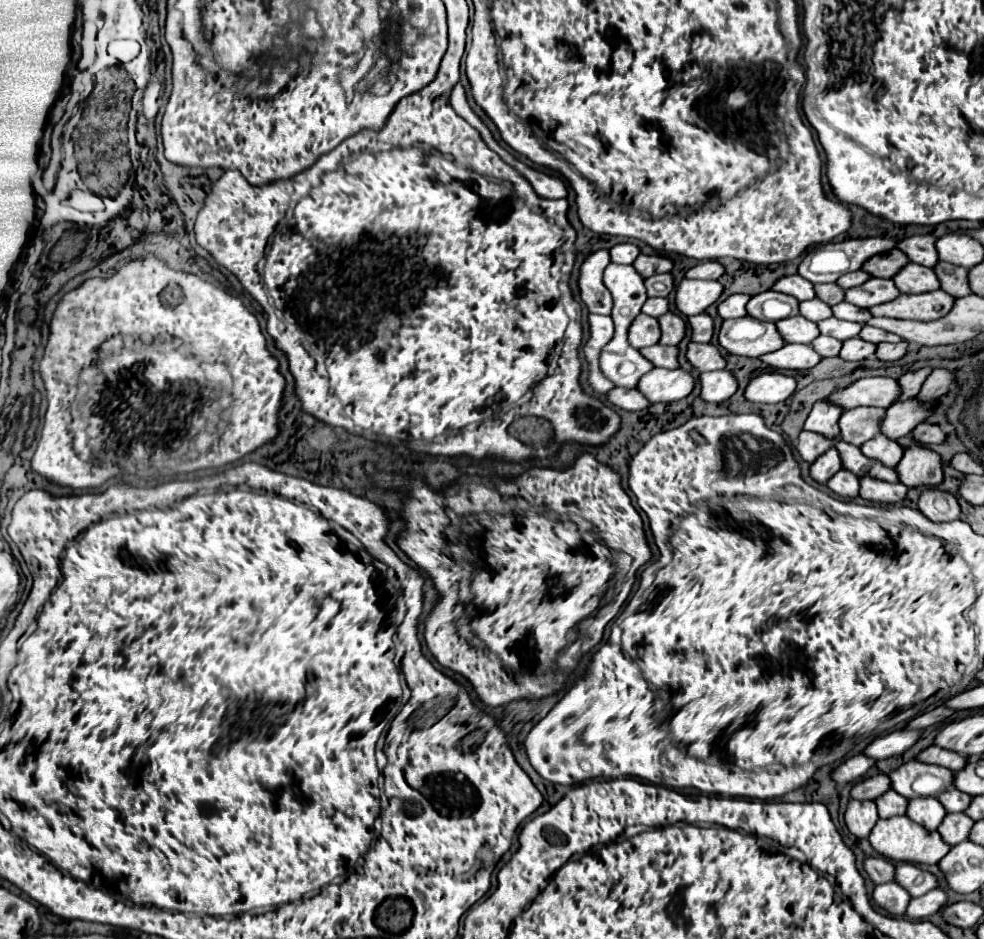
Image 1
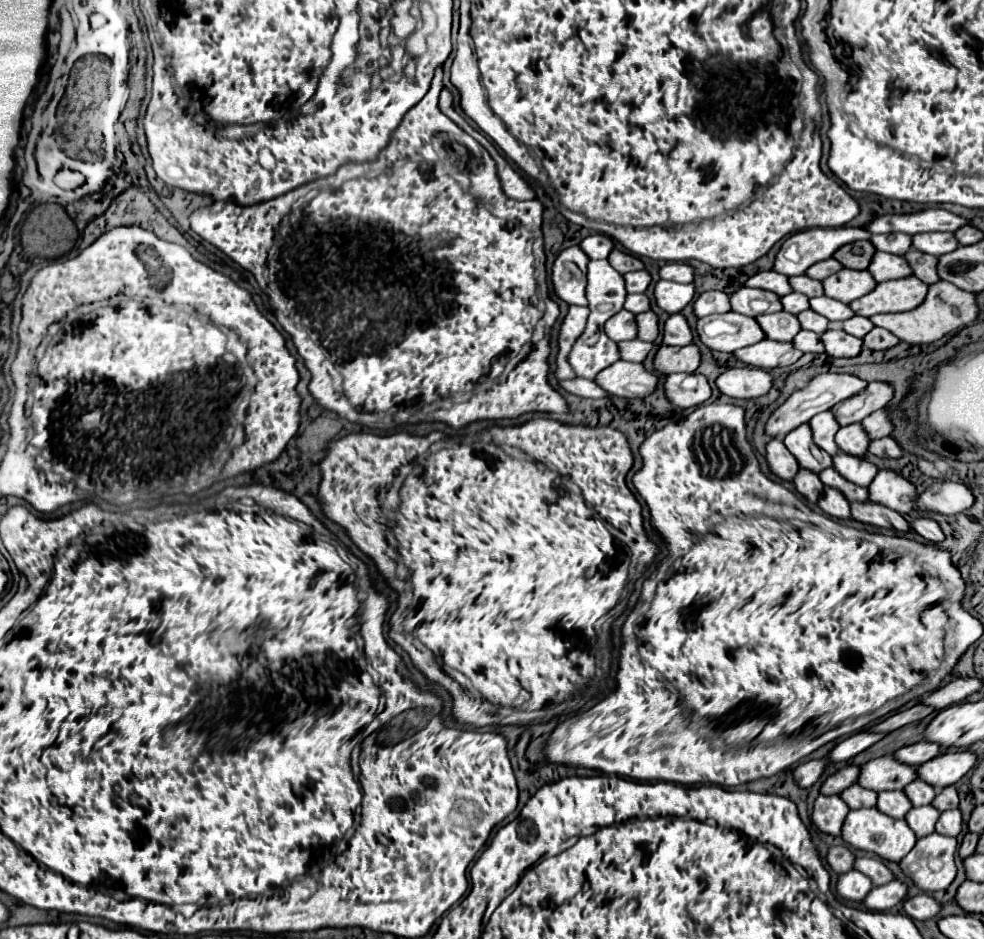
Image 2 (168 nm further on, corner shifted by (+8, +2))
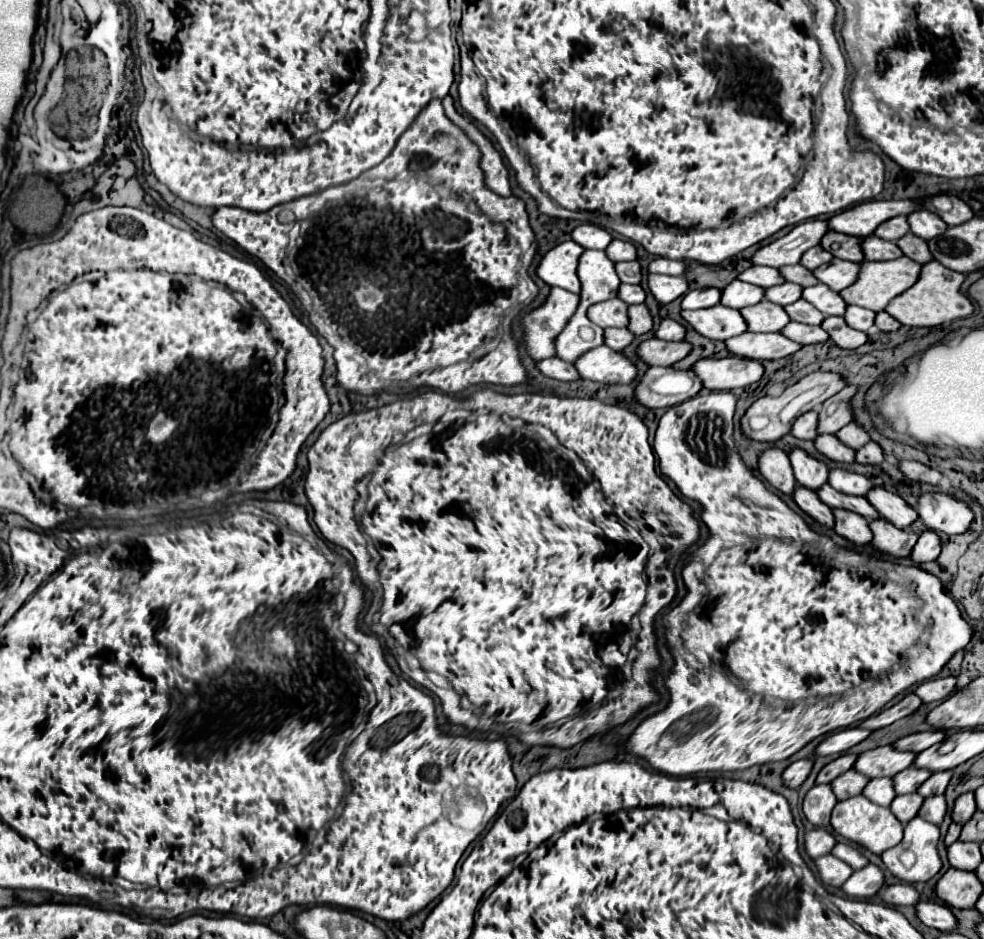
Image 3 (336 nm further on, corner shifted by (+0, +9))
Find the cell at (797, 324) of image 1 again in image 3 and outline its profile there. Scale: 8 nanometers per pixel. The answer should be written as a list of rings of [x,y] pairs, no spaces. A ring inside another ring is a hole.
[[[762,301],[750,307],[740,309],[742,317],[748,323],[748,331],[756,333],[772,333],[782,331],[790,323],[790,315],[786,315],[782,305],[774,305],[770,301]]]

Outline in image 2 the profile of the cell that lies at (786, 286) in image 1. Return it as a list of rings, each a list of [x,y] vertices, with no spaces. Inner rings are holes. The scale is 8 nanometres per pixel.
[[[774,270],[758,272],[758,274],[750,276],[744,286],[770,290],[770,292],[774,292],[774,294],[778,294],[778,296],[784,296],[784,294],[790,294],[790,292],[792,292],[792,288],[790,288],[790,284],[788,284],[788,278],[786,278],[784,274],[774,272]]]

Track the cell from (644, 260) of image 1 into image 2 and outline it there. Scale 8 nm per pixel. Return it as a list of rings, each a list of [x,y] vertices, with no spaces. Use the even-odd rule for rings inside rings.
[[[612,250],[608,260],[614,266],[614,270],[618,270],[620,274],[626,274],[626,272],[632,272],[632,270],[642,270],[644,268],[644,264],[636,256],[626,254],[622,250]]]

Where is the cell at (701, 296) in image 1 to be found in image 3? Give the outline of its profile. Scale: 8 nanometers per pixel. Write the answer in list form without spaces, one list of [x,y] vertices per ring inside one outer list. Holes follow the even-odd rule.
[[[650,275],[648,277],[648,289],[660,305],[668,305],[688,291],[688,281],[686,281],[686,277]]]

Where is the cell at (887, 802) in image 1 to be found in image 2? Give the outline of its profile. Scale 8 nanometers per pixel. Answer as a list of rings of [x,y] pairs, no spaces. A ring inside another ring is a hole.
[[[858,784],[848,786],[848,788],[840,794],[840,798],[842,798],[842,800],[846,802],[846,806],[852,808],[852,810],[876,806],[876,792],[874,792],[874,790],[866,790],[866,788],[858,786]]]

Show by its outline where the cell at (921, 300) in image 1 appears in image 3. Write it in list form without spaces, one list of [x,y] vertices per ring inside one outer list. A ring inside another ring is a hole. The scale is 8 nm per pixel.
[[[908,257],[894,259],[890,263],[868,263],[868,261],[864,261],[860,277],[858,277],[858,283],[850,285],[840,295],[844,297],[844,301],[848,305],[858,305],[858,307],[864,307],[864,309],[880,313],[886,307],[886,303],[890,303],[896,295],[902,295],[904,291],[908,291],[918,281],[920,269],[922,267],[918,263],[914,263],[912,259],[908,259]]]

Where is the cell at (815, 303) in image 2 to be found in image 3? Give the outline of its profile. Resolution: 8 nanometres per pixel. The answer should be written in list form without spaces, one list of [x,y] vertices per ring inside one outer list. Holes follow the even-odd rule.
[[[818,283],[814,287],[806,287],[802,291],[802,297],[806,301],[810,301],[816,309],[820,309],[826,317],[830,317],[830,315],[844,315],[846,307],[848,307],[848,303],[840,297],[840,293],[834,293],[824,283]]]

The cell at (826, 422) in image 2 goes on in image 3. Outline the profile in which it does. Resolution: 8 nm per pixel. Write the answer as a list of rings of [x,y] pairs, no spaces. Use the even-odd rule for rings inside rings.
[[[808,411],[806,415],[800,415],[794,423],[792,435],[798,439],[814,441],[818,437],[818,411]]]

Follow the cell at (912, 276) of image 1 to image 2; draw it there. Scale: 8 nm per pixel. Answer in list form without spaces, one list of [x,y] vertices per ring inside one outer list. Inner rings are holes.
[[[874,252],[874,260],[868,266],[868,272],[876,282],[886,282],[886,280],[896,280],[910,276],[912,270],[908,262],[902,256],[888,254],[888,252]]]

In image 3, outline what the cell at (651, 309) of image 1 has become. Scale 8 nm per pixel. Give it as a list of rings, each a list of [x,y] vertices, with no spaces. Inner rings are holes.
[[[622,285],[620,291],[618,291],[618,297],[622,301],[626,301],[628,305],[634,305],[634,303],[644,303],[646,293],[640,285]]]

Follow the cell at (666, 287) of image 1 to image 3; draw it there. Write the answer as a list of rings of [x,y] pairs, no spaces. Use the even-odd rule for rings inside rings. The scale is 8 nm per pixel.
[[[638,261],[616,263],[616,271],[618,271],[622,283],[640,283],[642,281],[642,271],[640,271],[640,263]]]

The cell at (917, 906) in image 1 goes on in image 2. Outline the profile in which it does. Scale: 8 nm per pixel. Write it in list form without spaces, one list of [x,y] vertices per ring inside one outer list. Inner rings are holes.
[[[892,880],[888,884],[874,886],[870,894],[866,894],[866,900],[862,900],[862,906],[866,906],[868,910],[886,912],[892,906],[900,906],[904,898],[906,898],[906,886],[898,880]]]

